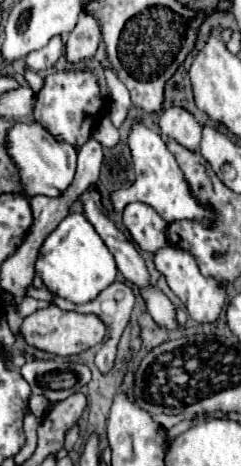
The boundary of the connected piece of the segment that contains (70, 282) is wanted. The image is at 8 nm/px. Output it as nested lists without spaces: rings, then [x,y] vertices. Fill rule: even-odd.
[[[81,213],[67,215],[57,229],[45,239],[39,259],[35,263],[37,275],[43,279],[45,287],[75,305],[83,305],[87,301],[93,301],[107,285],[115,283],[117,279],[117,267],[115,259],[101,241],[101,237],[95,233],[91,223]]]

